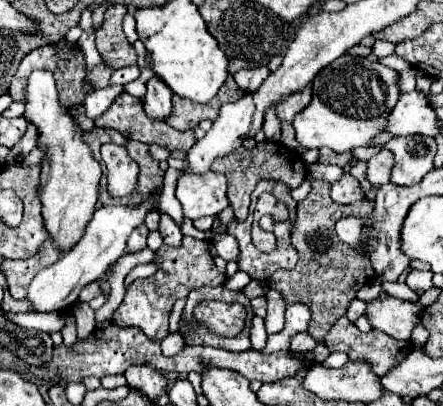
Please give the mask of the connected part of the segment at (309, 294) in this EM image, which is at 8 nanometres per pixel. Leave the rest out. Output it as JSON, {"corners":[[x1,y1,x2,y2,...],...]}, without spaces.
{"corners":[[311,180,311,192,305,200,297,204,297,222,293,226,291,242,297,246,299,262,293,270,277,270,269,280,269,288,275,288,283,294,285,304,303,302,311,308,313,318,309,324,309,334,317,338,317,346,313,348,315,360,321,364,331,354,325,346,325,334,333,328,335,320,347,312,349,302,355,298,357,290,365,286,375,276,373,266,369,266,369,258,365,258,363,250,357,250,345,242,341,242,335,236,335,224,341,218,357,216,357,218,369,218,373,206,367,200,343,206,331,200,327,182]]}

